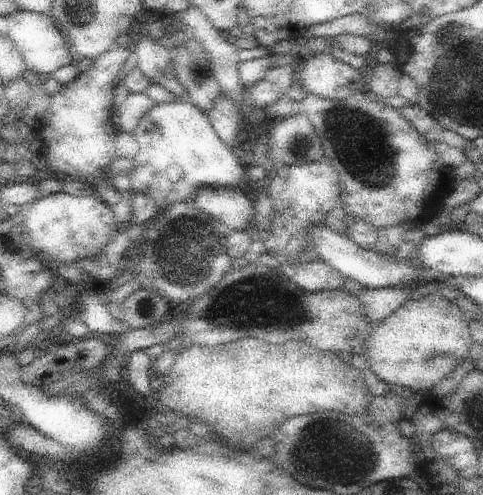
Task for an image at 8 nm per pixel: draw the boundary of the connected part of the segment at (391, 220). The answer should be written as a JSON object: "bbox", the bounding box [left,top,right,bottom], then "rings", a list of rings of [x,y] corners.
{"bbox":[243,93,457,228],"rings":[[[247,93],[243,99],[244,117],[252,113],[265,112],[267,119],[288,116],[290,112],[302,112],[310,118],[317,131],[326,161],[338,172],[341,183],[341,201],[347,208],[351,220],[362,220],[380,228],[398,225],[405,221],[424,221],[443,208],[444,199],[453,190],[457,177],[452,167],[447,166],[436,154],[435,143],[426,139],[402,114],[400,109],[353,95],[349,98],[331,100],[313,93],[301,101],[294,101],[289,94],[271,106],[256,109]]]}

